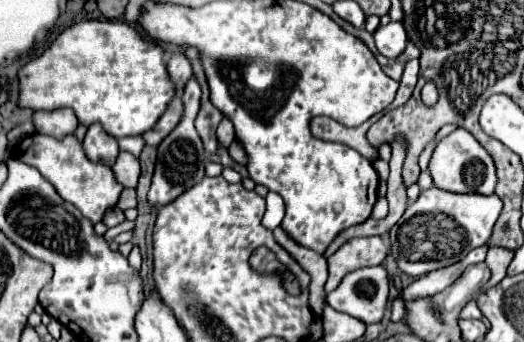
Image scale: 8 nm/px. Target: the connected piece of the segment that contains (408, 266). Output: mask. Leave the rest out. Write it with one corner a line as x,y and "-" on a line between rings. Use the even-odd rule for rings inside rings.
436,187
420,191
420,197
408,205
406,213
390,229
392,257
396,259
400,271
412,277
448,267
456,261
462,261
468,251
486,245
500,211
502,201
496,195
456,195

